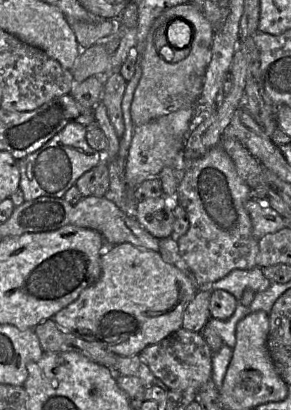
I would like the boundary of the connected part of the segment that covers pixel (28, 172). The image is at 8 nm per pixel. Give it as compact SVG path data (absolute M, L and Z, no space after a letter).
M77 122L67 124L41 148L18 160L20 188L26 201L41 196L63 198L76 181L103 160L103 153L93 149L86 140L86 127Z

